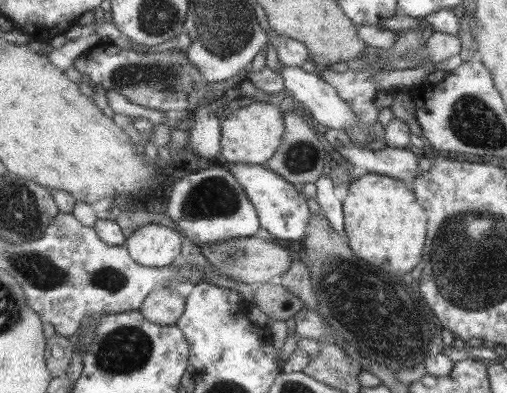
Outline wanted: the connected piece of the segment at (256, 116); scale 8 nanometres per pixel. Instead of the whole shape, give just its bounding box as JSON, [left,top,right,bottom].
[218,102,286,166]

